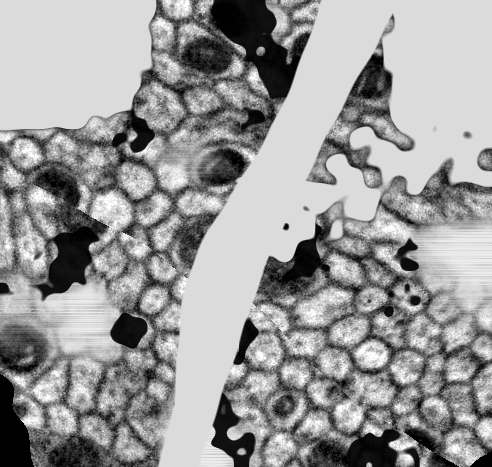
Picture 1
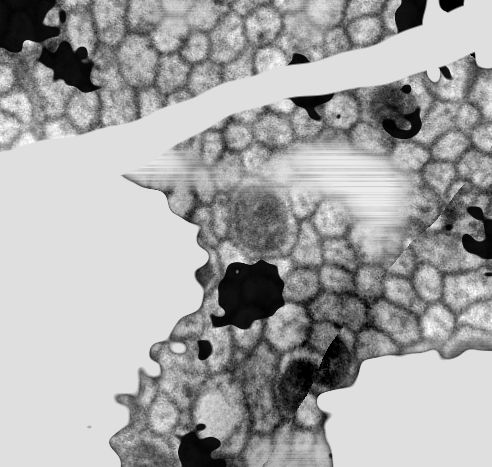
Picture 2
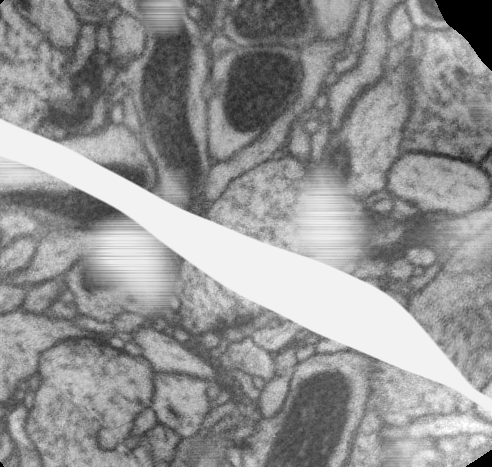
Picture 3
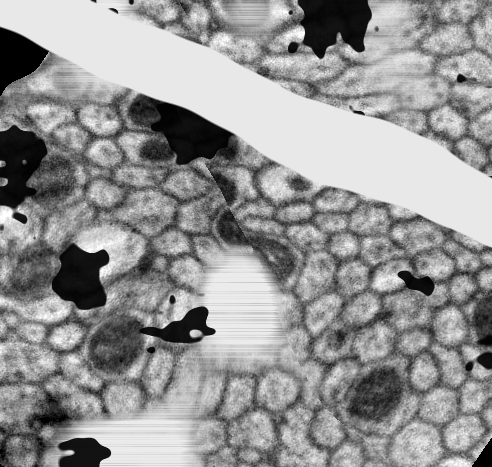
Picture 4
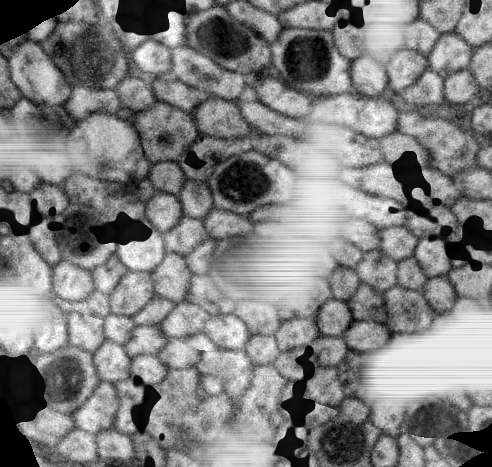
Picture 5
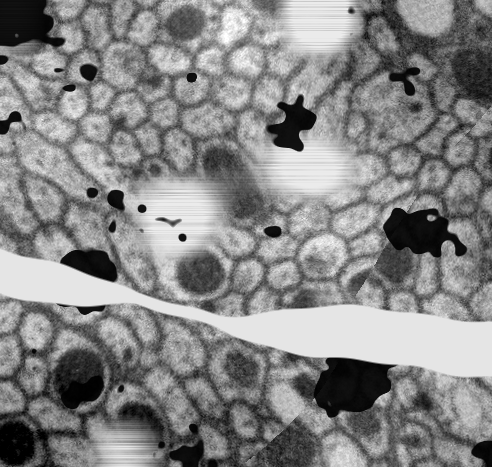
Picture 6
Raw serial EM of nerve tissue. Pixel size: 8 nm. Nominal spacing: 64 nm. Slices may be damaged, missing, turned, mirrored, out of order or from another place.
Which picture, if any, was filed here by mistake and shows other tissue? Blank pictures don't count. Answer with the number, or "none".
3

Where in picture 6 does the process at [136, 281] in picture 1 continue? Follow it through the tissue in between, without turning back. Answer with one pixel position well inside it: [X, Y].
[354, 221]

